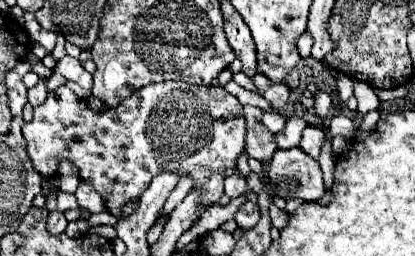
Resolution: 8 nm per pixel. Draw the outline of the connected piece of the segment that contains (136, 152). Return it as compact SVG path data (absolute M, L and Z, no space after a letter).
M183 81L159 82L133 92L133 96L123 100L117 108L95 112L89 108L87 100L79 98L67 86L59 86L35 108L33 120L23 126L23 136L27 140L31 164L41 176L55 176L59 162L71 160L79 170L79 178L89 182L103 196L105 208L119 218L123 206L131 200L139 200L151 178L165 170L177 172L179 176L191 176L195 188L201 190L203 206L217 204L223 196L223 180L235 172L237 158L245 150L246 122L243 105L221 87L195 86Z

